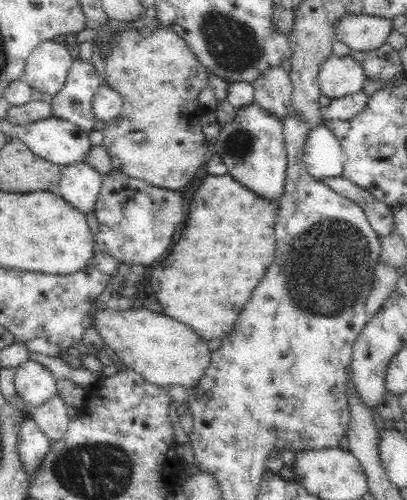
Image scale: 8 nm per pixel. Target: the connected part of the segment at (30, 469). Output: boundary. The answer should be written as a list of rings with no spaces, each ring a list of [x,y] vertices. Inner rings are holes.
[[[25,417],[22,421],[18,437],[17,453],[22,461],[23,469],[26,471],[28,481],[34,478],[51,442],[38,428],[36,421]]]

